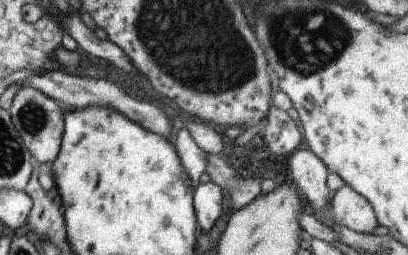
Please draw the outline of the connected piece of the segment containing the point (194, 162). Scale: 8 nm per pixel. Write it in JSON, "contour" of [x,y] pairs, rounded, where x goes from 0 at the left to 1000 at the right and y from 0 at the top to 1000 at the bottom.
{"contour":[[[449,490],[431,529],[429,596],[439,616],[444,655],[468,718],[468,733],[480,733],[488,690],[502,675],[505,600],[490,584],[463,529],[463,502]]]}

